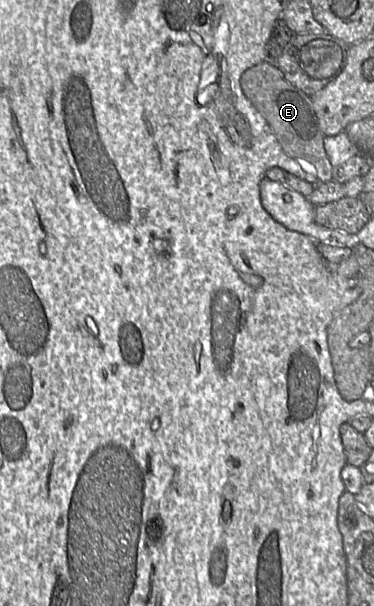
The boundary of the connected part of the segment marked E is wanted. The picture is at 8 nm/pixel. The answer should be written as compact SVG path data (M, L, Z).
M266 59L243 71L239 82L242 95L265 118L283 151L312 164L319 183L333 180L333 166L324 149L325 136L319 127L311 97L286 80L273 60Z

